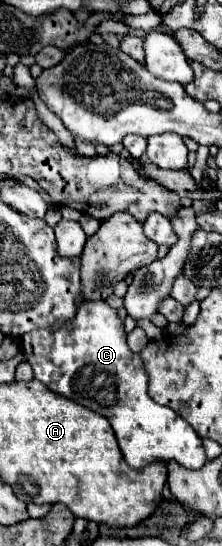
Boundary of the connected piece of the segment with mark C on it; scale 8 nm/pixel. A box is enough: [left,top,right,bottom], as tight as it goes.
[22,300,206,470]

